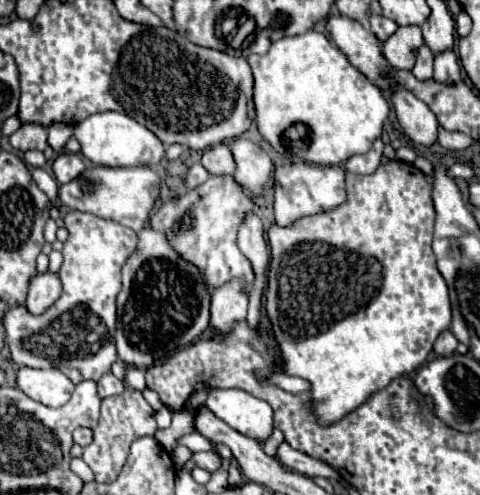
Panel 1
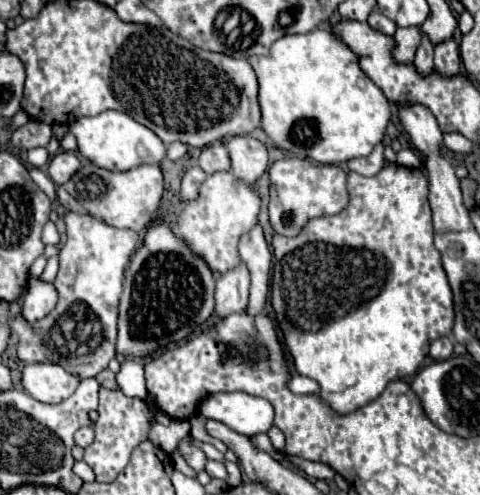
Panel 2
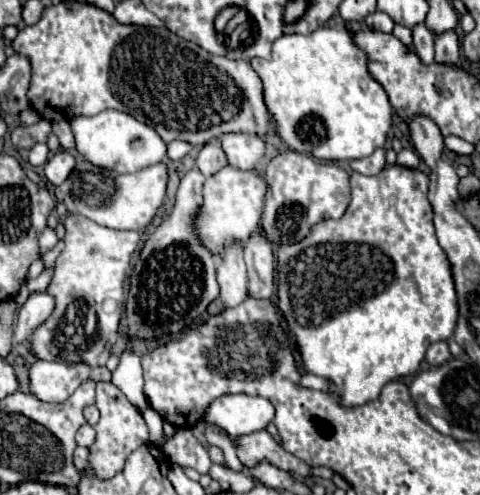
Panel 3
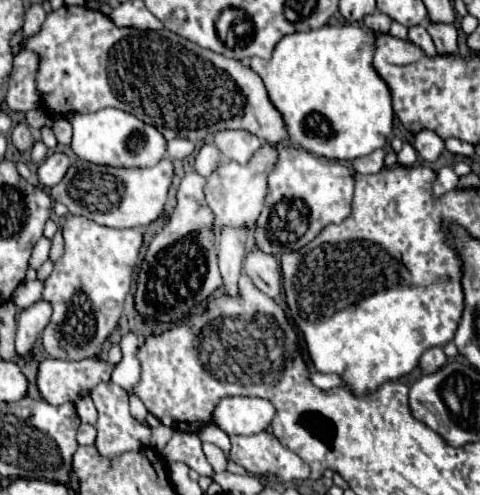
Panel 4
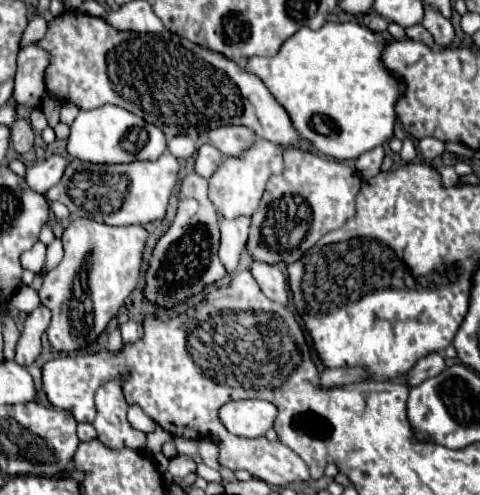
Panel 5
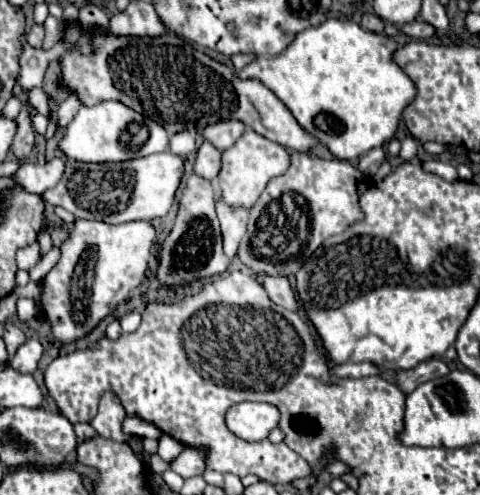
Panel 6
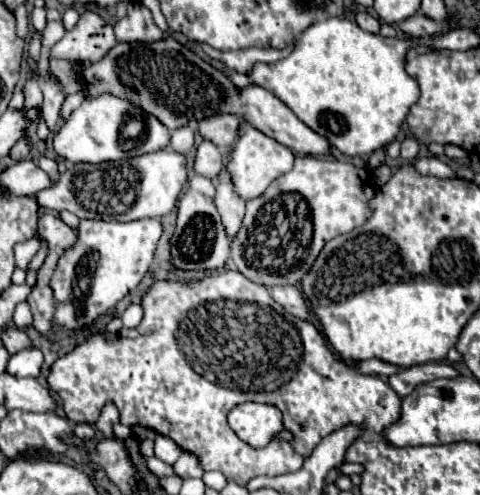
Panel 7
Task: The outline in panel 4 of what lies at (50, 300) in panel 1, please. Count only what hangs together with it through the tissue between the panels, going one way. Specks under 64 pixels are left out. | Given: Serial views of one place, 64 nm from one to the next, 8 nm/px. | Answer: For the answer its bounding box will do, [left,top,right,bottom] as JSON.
[16,300,52,358]

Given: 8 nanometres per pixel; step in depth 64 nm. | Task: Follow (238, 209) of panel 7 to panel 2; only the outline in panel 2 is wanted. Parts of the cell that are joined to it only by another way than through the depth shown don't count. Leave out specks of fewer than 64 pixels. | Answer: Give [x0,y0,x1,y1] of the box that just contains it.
[214,262,250,318]

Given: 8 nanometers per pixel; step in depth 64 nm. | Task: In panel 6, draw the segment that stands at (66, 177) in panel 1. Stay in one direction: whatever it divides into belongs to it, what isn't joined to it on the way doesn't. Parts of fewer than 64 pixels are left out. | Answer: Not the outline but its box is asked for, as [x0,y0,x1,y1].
[12,158,64,194]

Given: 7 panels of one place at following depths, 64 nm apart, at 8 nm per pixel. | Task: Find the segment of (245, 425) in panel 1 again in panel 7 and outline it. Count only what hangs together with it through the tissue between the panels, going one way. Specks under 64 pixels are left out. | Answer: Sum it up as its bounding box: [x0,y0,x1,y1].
[228,402,282,448]

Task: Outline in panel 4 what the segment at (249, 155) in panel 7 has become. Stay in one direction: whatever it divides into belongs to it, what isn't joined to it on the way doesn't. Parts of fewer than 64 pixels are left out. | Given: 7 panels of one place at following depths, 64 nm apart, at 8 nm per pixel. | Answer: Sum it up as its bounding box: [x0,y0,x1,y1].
[206,142,278,230]

